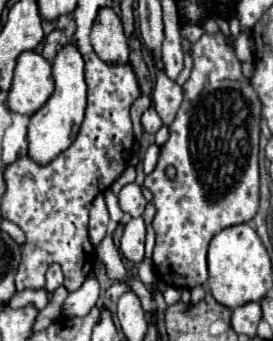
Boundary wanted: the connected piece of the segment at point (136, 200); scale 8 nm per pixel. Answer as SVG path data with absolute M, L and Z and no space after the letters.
M129 183L119 191L119 205L125 213L129 213L131 217L141 217L143 209L147 205L145 197L141 195L141 187L137 183Z

